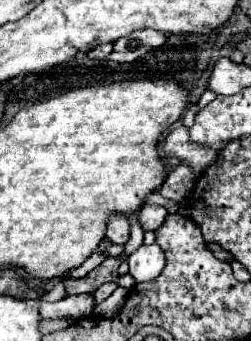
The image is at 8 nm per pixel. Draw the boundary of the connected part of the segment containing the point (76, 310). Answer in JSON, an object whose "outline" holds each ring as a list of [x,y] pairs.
{"outline":[[[92,293],[70,295],[62,301],[56,301],[56,303],[48,303],[48,301],[40,303],[42,319],[56,319],[56,317],[64,317],[64,315],[68,315],[72,319],[82,319],[82,317],[92,315],[92,309],[94,309]]]}

